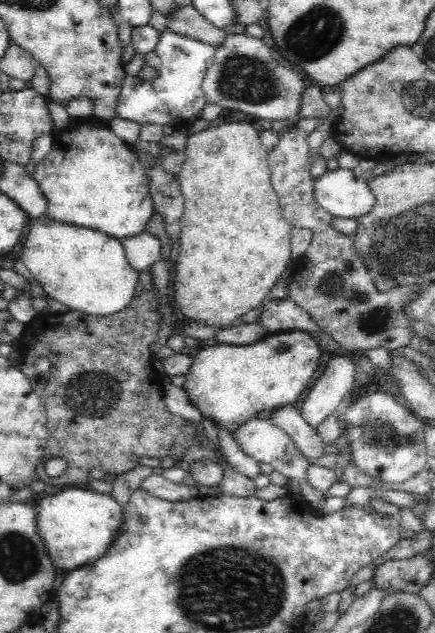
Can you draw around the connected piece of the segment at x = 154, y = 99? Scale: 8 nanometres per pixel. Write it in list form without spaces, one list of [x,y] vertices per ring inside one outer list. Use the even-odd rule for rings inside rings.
[[[166,29],[160,32],[156,48],[144,54],[144,64],[152,66],[157,70],[158,76],[154,80],[142,80],[138,76],[126,75],[122,82],[122,90],[118,94],[118,104],[116,104],[116,117],[132,122],[158,124],[168,130],[179,126],[187,126],[191,121],[198,119],[204,106],[206,97],[202,88],[206,71],[212,66],[215,57],[215,47],[192,37],[181,35]]]

